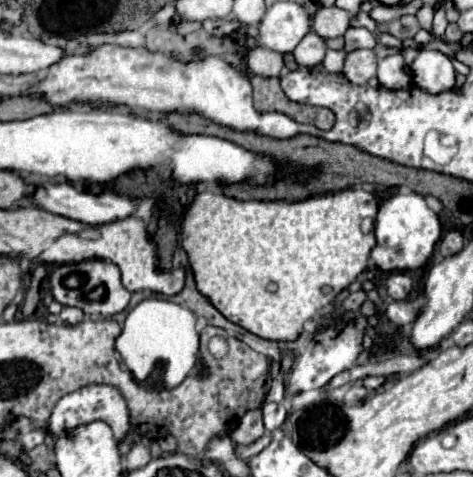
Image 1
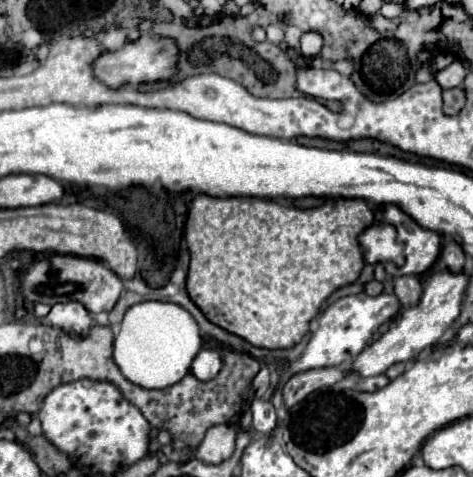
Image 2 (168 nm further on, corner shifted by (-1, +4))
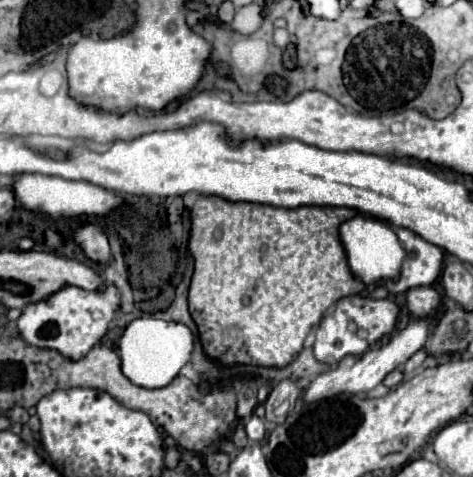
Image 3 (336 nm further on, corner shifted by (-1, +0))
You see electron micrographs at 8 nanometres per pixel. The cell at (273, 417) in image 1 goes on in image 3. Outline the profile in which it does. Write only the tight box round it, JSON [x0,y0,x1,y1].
[245,416,265,442]

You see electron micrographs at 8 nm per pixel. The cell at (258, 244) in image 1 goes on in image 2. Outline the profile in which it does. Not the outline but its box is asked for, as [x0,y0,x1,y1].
[185,194,373,350]

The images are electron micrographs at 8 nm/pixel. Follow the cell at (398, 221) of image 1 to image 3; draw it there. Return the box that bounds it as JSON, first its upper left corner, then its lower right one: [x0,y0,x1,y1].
[385,228,443,294]

